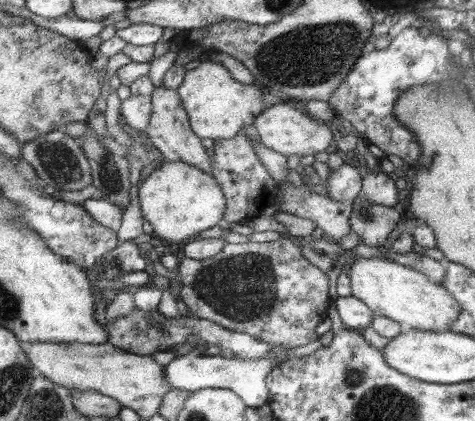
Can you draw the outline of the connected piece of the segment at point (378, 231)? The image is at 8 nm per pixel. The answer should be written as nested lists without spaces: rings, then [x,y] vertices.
[[[363,190],[352,204],[349,215],[351,230],[367,245],[386,246],[388,235],[400,224],[400,213],[394,207],[371,203],[365,198]]]

